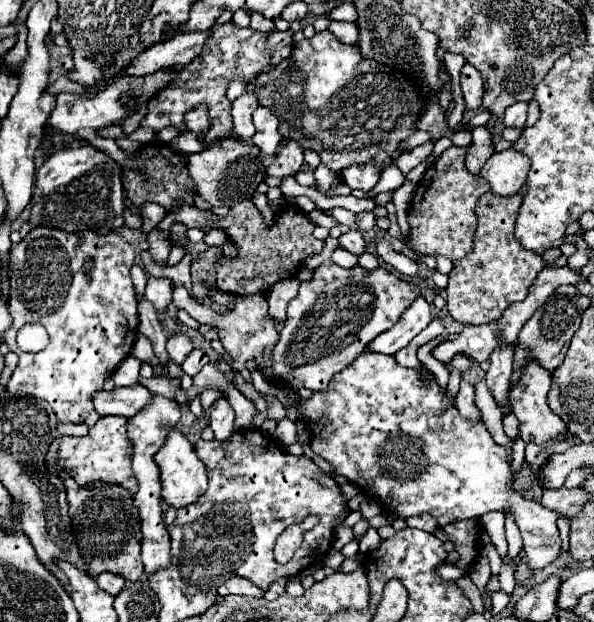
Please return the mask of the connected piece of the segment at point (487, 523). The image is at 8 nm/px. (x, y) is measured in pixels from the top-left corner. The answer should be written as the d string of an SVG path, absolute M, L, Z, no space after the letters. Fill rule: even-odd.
M495 511L495 513L487 513L481 517L481 525L483 529L489 533L493 545L497 547L499 555L501 557L507 557L507 539L505 539L505 515L501 511Z

